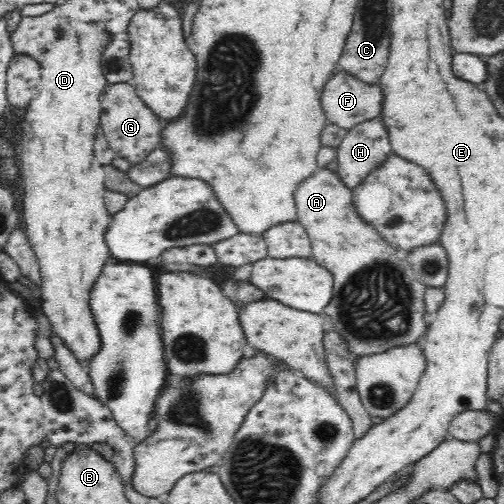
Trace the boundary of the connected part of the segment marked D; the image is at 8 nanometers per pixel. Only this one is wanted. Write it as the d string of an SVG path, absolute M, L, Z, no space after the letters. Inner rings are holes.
M68 22L62 25L58 24L53 27L54 30L54 44L44 46L46 54L42 56L41 72L41 83L38 84L38 90L34 94L34 98L26 104L26 112L22 112L21 123L17 124L18 131L18 144L14 145L14 152L16 152L16 164L18 164L18 188L14 188L13 196L15 207L18 208L18 224L22 224L22 232L26 233L26 238L36 255L36 260L38 261L38 266L40 269L40 276L42 276L42 286L40 286L40 300L42 300L42 312L48 316L50 324L52 324L52 332L62 340L66 345L66 348L72 352L72 354L79 360L80 363L86 364L91 356L99 351L101 340L99 339L99 332L91 313L91 306L89 305L90 291L95 283L95 280L99 277L99 271L106 264L106 260L111 255L110 249L105 243L104 233L108 225L111 223L111 214L108 213L106 207L104 206L103 195L106 192L104 181L107 176L103 170L101 170L101 165L94 161L94 156L97 154L93 151L94 138L99 128L99 113L103 112L102 94L104 93L104 88L106 88L107 82L104 76L105 68L103 68L104 60L102 60L102 54L105 47L111 42L112 34L108 34L106 28L98 26L96 23L84 23L84 22Z

